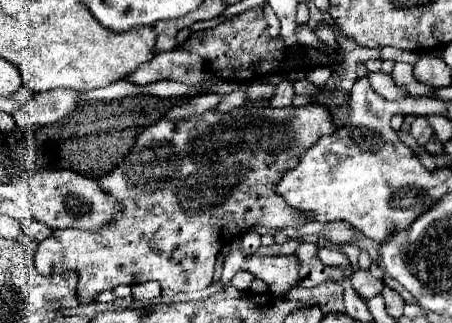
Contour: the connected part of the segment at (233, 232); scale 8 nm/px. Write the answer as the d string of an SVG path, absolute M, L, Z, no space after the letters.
M249 104L231 112L207 110L203 114L193 114L187 120L161 120L145 128L125 160L107 176L99 178L101 188L125 206L123 216L99 232L53 230L53 234L39 244L35 254L37 270L47 276L75 268L79 272L79 304L83 306L91 304L99 292L113 290L119 284L155 280L161 284L165 296L203 290L213 280L217 252L227 244L225 240L239 238L253 226L267 226L289 234L311 222L301 216L301 212L293 212L293 208L275 194L275 186L281 180L281 172L295 168L299 156L333 130L335 124L329 110L311 104L287 108Z

